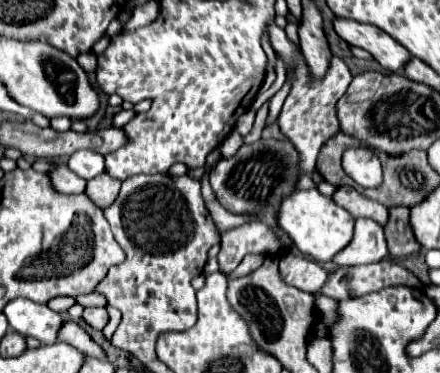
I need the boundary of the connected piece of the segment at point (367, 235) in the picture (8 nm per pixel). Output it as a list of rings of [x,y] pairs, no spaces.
[[[357,218],[351,244],[347,244],[347,248],[343,248],[343,252],[339,252],[331,262],[337,266],[359,266],[381,262],[385,256],[389,256],[389,250],[383,228],[375,220]]]

